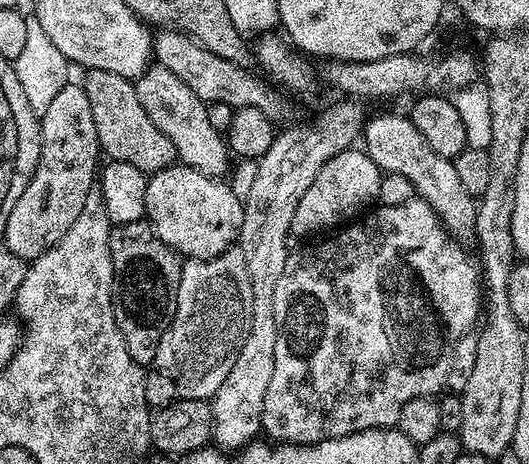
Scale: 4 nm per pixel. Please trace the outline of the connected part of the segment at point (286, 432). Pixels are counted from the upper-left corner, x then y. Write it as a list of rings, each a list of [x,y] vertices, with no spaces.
[[[416,198],[405,202],[405,206],[379,206],[371,211],[360,215],[354,222],[340,227],[334,234],[320,239],[323,240],[320,244],[311,244],[308,248],[299,248],[296,252],[294,249],[287,253],[285,270],[281,274],[281,279],[277,281],[277,290],[273,290],[277,350],[273,350],[273,378],[269,378],[269,390],[265,390],[261,425],[262,431],[268,432],[280,445],[320,444],[323,440],[341,438],[361,430],[396,427],[401,418],[401,406],[405,406],[405,402],[413,402],[413,398],[422,396],[434,397],[444,391],[455,343],[466,332],[472,331],[480,319],[480,269],[472,253],[470,256],[459,245],[462,243],[443,227],[439,215],[424,200]]]

